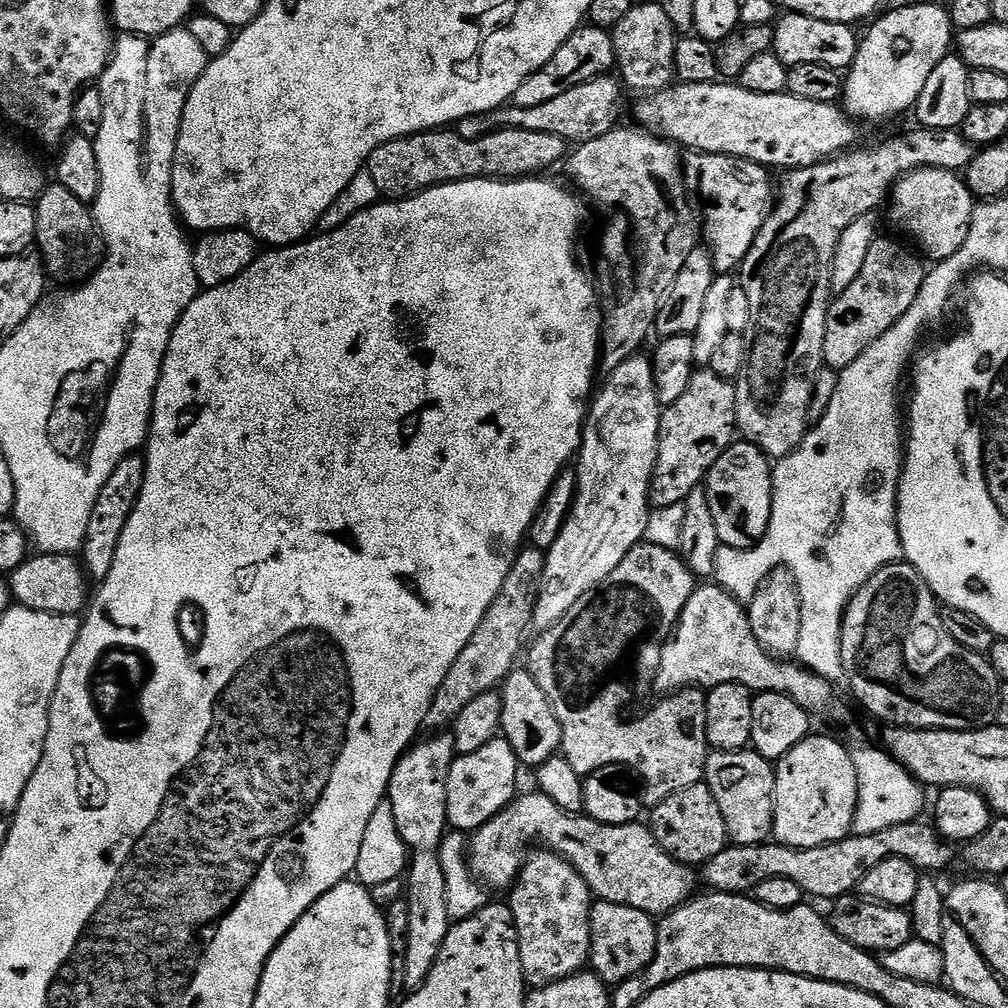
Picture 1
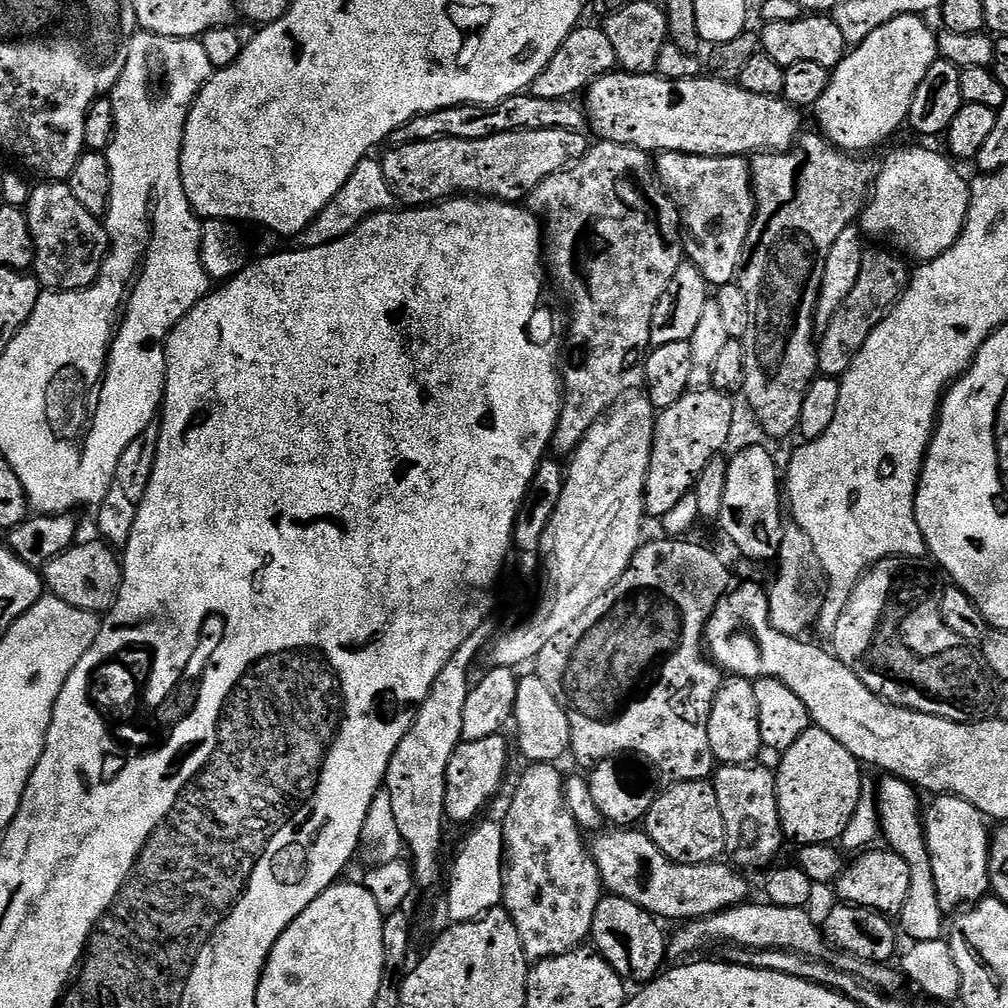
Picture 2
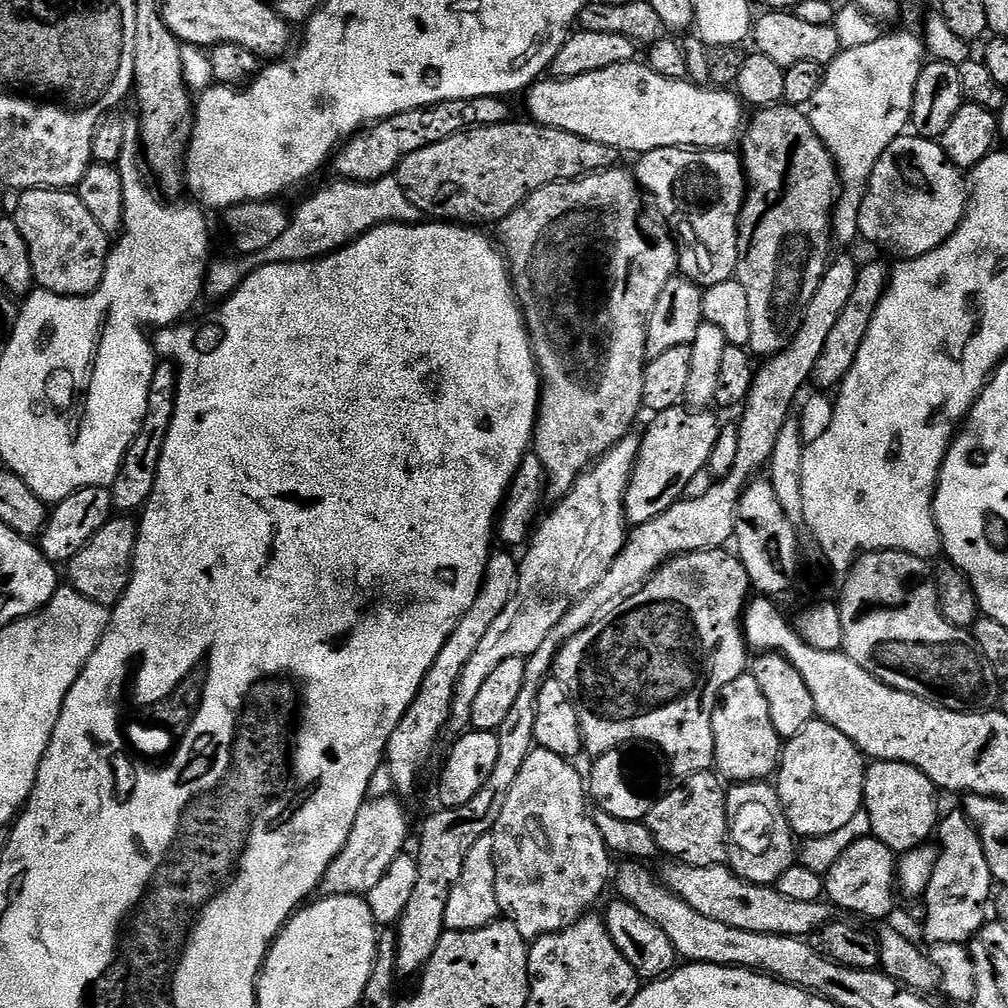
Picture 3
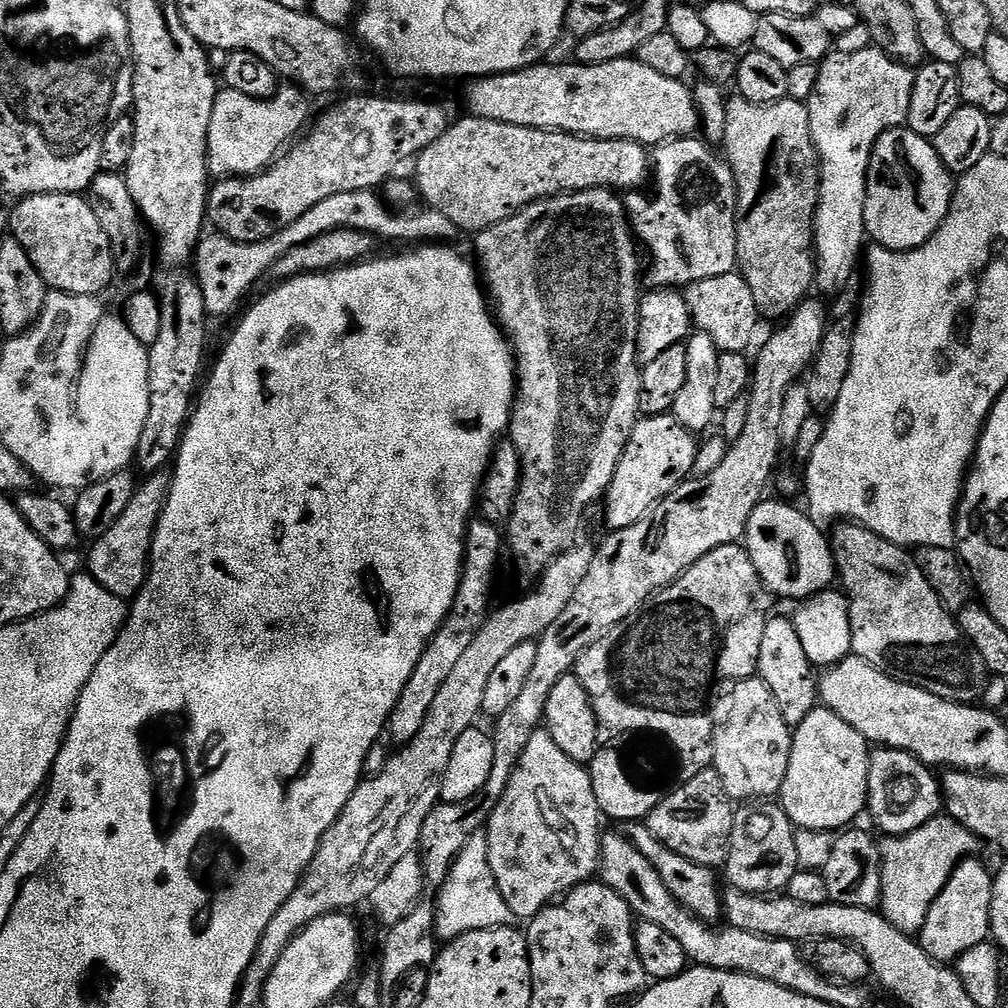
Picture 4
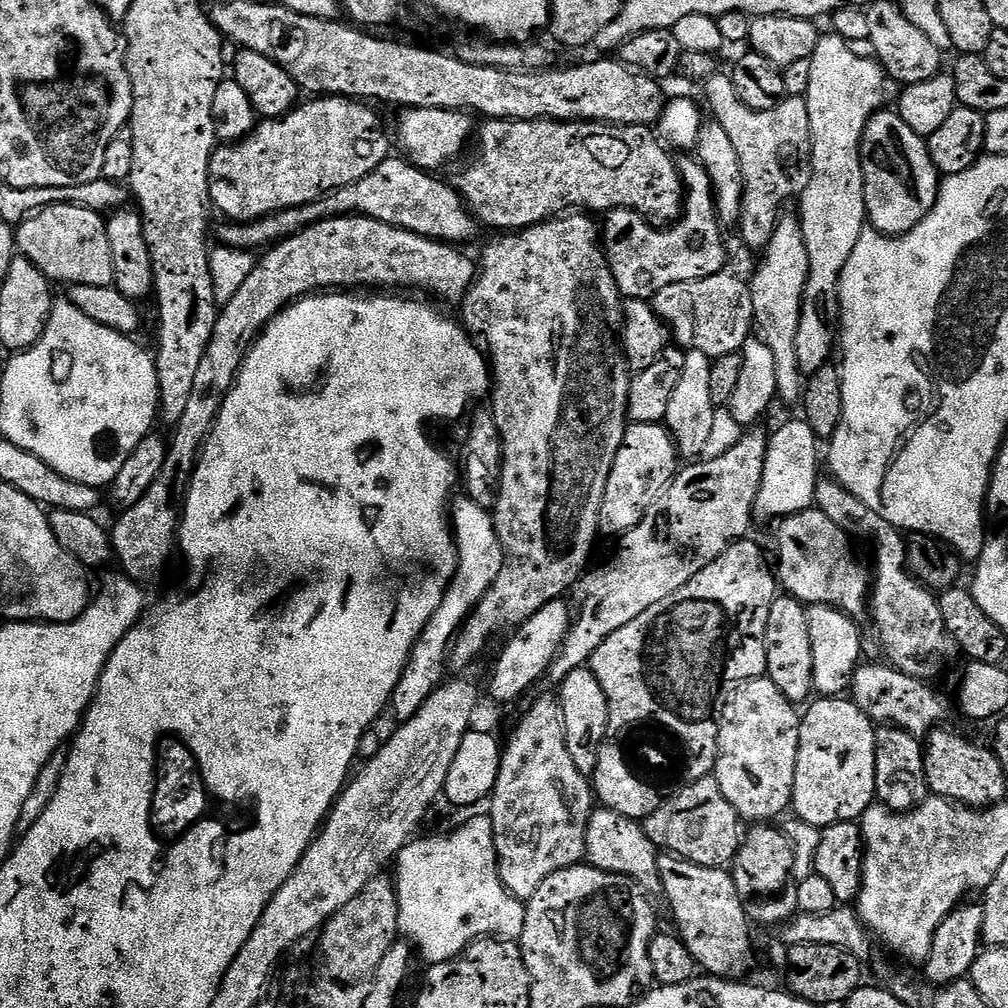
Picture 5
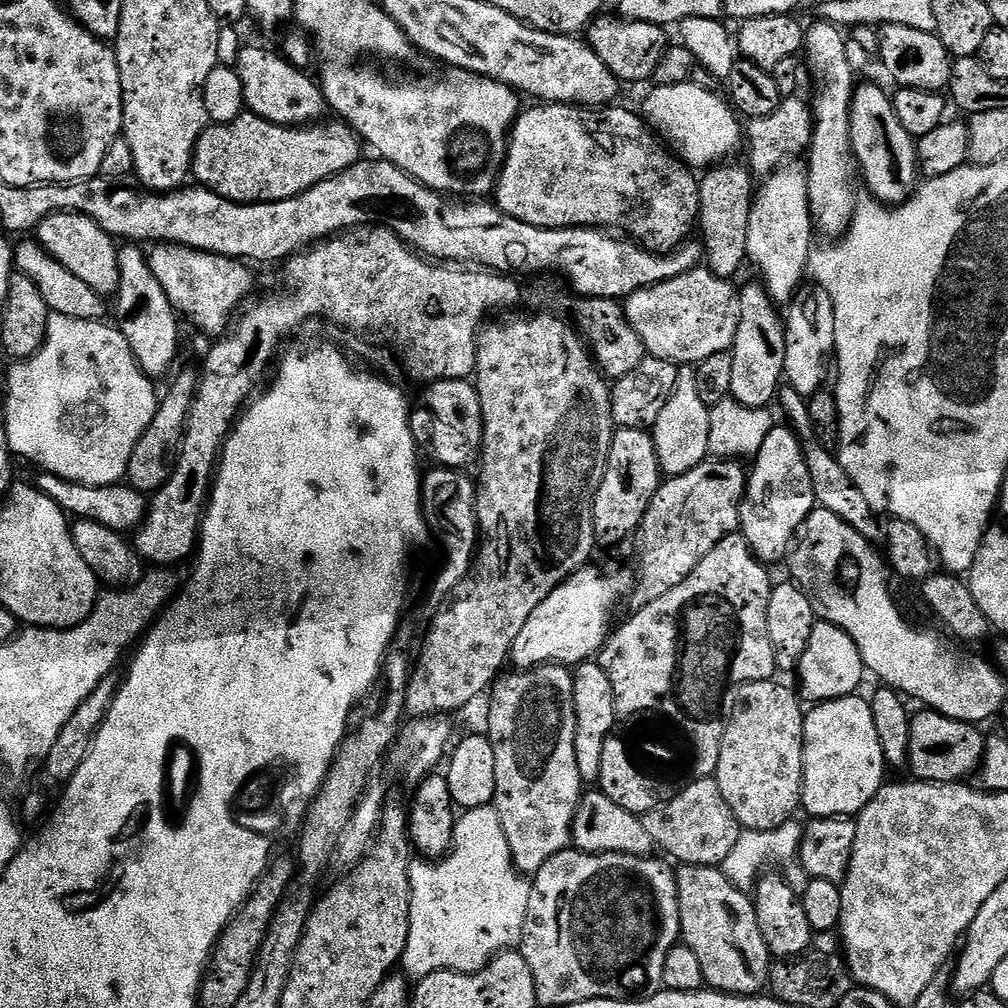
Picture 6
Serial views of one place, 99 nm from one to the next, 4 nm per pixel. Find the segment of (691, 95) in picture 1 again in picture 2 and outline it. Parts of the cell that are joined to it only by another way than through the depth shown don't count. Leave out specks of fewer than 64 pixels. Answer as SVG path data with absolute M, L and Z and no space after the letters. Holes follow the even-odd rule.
M613 70L589 84L582 100L587 123L601 141L640 148L649 154L685 152L691 156L743 156L749 154L784 154L801 135L801 113L782 98L750 94L739 83L715 78L667 80L655 74L639 76Z

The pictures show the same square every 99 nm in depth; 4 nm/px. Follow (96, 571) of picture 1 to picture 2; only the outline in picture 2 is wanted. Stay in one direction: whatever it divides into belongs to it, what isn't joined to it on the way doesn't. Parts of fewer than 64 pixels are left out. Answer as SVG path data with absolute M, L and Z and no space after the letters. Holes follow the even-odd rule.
M153 422L149 428L142 430L142 434L138 438L134 438L134 442L130 442L130 446L126 446L126 454L122 454L122 458L118 462L118 470L110 482L110 490L106 490L106 498L95 509L97 530L105 536L101 537L117 550L123 549L124 545L127 544L130 530L134 530L134 521L138 519L138 506L142 506L142 498L146 498L146 486L150 486L150 478L154 474L159 437L160 425Z

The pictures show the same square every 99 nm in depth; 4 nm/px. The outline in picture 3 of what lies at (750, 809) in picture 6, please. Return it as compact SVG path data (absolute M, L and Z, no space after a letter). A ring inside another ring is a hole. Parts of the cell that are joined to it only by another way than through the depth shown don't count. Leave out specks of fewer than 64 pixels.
M750 674L739 676L720 691L720 699L716 701L716 708L712 714L712 725L716 755L714 768L725 781L737 784L749 784L755 780L767 781L779 769L782 737L774 730L774 724L770 722L770 704L766 702L766 696L758 687L758 678Z

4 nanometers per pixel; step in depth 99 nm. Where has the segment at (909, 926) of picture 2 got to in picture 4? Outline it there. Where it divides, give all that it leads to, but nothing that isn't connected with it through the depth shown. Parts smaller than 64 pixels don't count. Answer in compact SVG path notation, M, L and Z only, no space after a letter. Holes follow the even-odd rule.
M875 747L869 753L868 761L868 802L866 805L868 814L871 814L879 830L883 835L904 836L912 833L926 822L939 815L943 809L943 793L939 779L934 778L929 765L921 763L916 756L897 748Z

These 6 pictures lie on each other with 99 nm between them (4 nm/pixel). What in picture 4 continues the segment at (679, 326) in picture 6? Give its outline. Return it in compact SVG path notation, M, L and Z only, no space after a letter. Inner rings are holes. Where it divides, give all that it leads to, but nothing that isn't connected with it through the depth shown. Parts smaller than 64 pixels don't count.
M733 270L722 274L718 278L706 278L702 282L694 282L683 289L686 302L690 306L692 322L697 332L710 334L714 338L716 347L721 352L742 352L747 353L748 347L752 344L752 339L756 336L756 320L758 321L758 309L756 299L750 290L750 286L745 282L739 271Z

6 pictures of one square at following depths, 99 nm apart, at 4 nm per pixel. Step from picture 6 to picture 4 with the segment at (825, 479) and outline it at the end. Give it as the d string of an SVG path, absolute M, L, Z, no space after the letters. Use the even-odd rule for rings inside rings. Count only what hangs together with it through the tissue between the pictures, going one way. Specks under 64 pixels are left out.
M844 522L836 530L836 533L831 533L830 543L836 557L838 580L844 583L842 592L848 599L852 652L866 658L870 666L882 670L890 678L930 690L930 694L938 694L938 698L959 704L983 701L990 679L986 662L982 662L982 654L978 654L978 650L965 640L957 617L944 607L926 574L922 574L916 565L915 555L874 534L863 524Z

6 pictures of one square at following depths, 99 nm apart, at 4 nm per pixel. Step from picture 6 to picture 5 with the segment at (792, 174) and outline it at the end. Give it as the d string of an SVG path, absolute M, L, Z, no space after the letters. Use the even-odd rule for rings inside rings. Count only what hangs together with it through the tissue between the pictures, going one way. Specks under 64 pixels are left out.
M781 215L776 222L774 234L762 249L760 265L756 273L750 276L752 289L752 311L754 313L754 328L758 339L770 350L774 350L774 362L778 362L779 403L801 403L806 383L805 373L798 366L798 354L794 350L794 342L798 338L798 322L802 310L802 294L808 277L808 255L806 242L802 238L802 226L795 215Z

